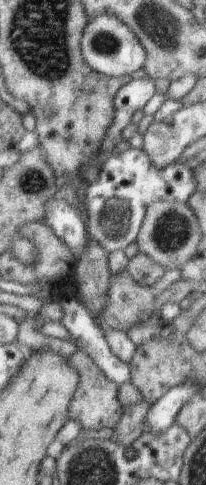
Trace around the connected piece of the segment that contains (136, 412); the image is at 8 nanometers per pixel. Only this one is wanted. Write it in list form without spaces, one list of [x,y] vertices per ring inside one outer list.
[[[142,401],[140,405],[124,407],[121,420],[114,427],[114,438],[119,444],[129,447],[146,431],[145,417],[148,405],[150,403]]]

